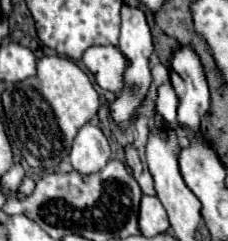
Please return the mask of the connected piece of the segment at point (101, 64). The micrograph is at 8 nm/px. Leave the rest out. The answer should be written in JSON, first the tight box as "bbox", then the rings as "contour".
{"bbox":[83,46,127,94],"contour":[[[91,46],[83,54],[83,64],[103,90],[113,94],[123,90],[123,70],[127,70],[127,58],[123,58],[115,46]]]}

